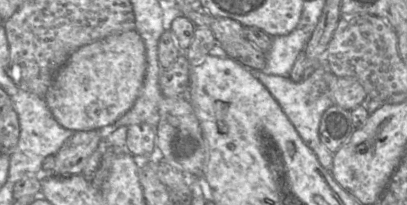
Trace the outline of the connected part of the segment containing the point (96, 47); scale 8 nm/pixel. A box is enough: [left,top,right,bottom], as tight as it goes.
[44,30,146,131]

